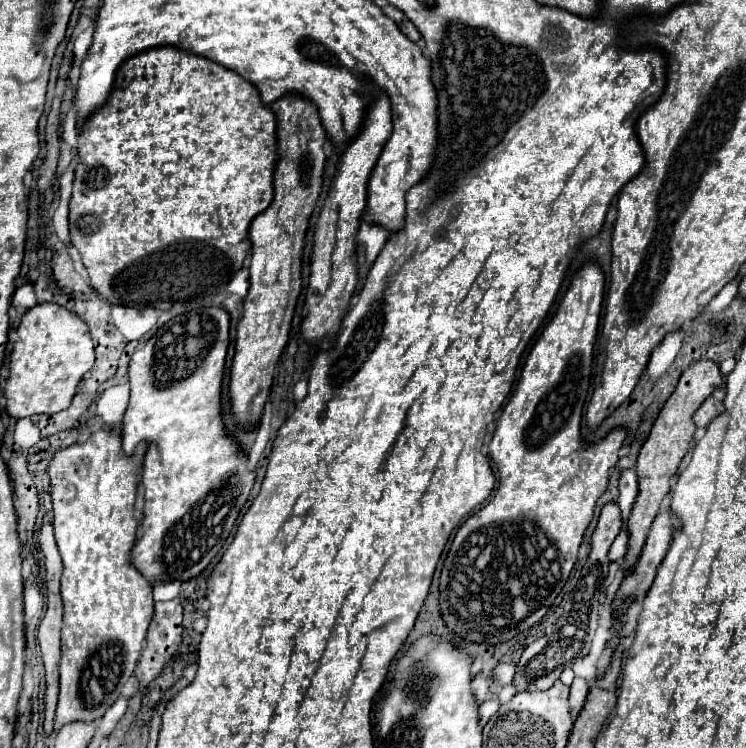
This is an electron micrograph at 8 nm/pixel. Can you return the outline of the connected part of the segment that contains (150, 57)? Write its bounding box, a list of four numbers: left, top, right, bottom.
[70,46,278,310]

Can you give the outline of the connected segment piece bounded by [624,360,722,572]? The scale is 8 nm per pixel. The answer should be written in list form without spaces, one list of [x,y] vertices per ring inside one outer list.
[[[698,360],[696,364],[692,364],[682,376],[680,382],[674,390],[674,394],[668,398],[668,402],[664,404],[660,416],[654,422],[654,428],[648,436],[648,440],[644,442],[638,462],[636,462],[636,474],[638,474],[638,482],[640,482],[640,492],[636,496],[636,502],[632,506],[632,512],[628,516],[628,530],[630,530],[630,540],[628,540],[628,552],[624,556],[626,564],[624,564],[624,572],[632,572],[634,564],[638,562],[638,556],[644,548],[646,536],[650,532],[650,526],[658,514],[660,502],[662,498],[670,492],[672,486],[672,478],[678,476],[678,464],[682,462],[684,454],[688,452],[690,442],[694,440],[694,420],[692,414],[700,408],[700,404],[716,390],[722,386],[722,374],[718,370],[718,366],[712,360]]]

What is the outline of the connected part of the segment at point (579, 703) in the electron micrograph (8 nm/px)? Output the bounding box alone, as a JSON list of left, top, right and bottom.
[570,678,588,718]

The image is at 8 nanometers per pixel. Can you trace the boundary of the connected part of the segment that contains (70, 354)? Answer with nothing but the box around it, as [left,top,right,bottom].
[4,302,94,418]

